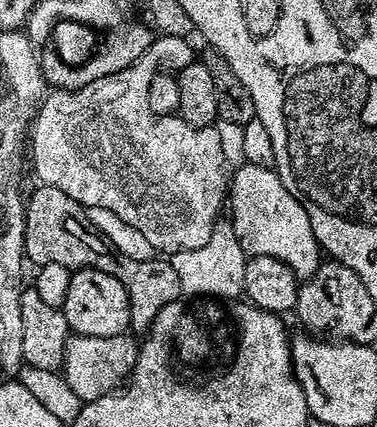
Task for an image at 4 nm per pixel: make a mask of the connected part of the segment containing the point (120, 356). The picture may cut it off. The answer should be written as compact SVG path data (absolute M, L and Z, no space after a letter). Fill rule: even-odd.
M128 332L111 337L70 336L60 372L81 402L94 401L106 397L108 393L116 393L132 378L139 341L129 336Z

